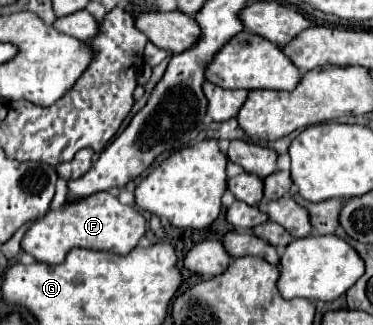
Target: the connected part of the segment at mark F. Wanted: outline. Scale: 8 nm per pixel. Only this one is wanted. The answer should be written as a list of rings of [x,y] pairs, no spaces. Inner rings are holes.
[[[103,191],[93,193],[83,199],[63,203],[59,209],[49,209],[45,217],[37,219],[21,239],[21,249],[33,255],[37,261],[61,263],[65,253],[73,247],[113,251],[117,255],[127,255],[137,241],[147,231],[147,221],[139,209],[123,205],[115,195]]]

